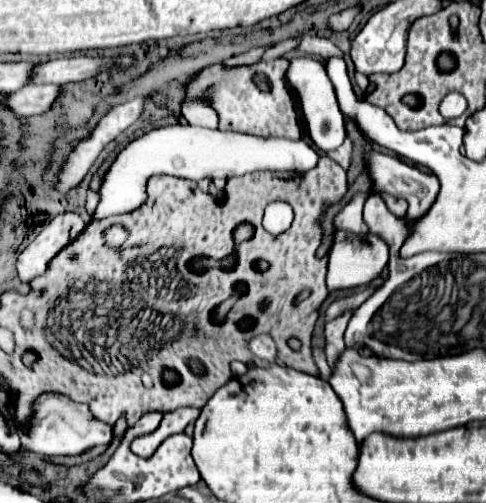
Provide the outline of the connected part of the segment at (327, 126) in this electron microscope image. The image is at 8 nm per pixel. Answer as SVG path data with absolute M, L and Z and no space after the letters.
M293 57L289 61L289 69L287 69L285 77L287 77L287 83L291 85L291 89L295 91L295 97L301 105L301 115L303 115L307 133L309 133L311 141L315 143L315 147L323 153L337 149L345 139L345 117L339 109L335 89L325 73L323 63L317 59L311 59L311 57Z

